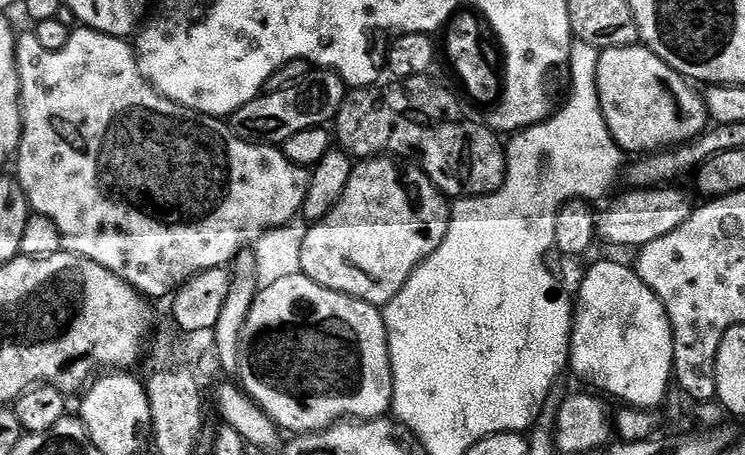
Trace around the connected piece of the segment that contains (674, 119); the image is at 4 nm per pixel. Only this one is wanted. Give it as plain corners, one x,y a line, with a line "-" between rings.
639,43
605,48
596,67
596,89
600,109
616,145
625,153
668,150
688,143
705,131
710,117
703,97
685,77
662,62
651,48

